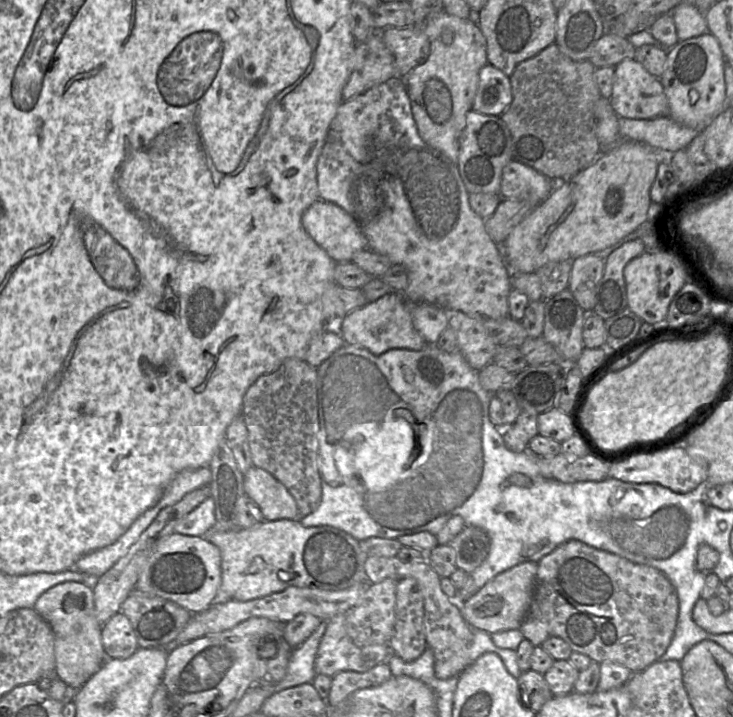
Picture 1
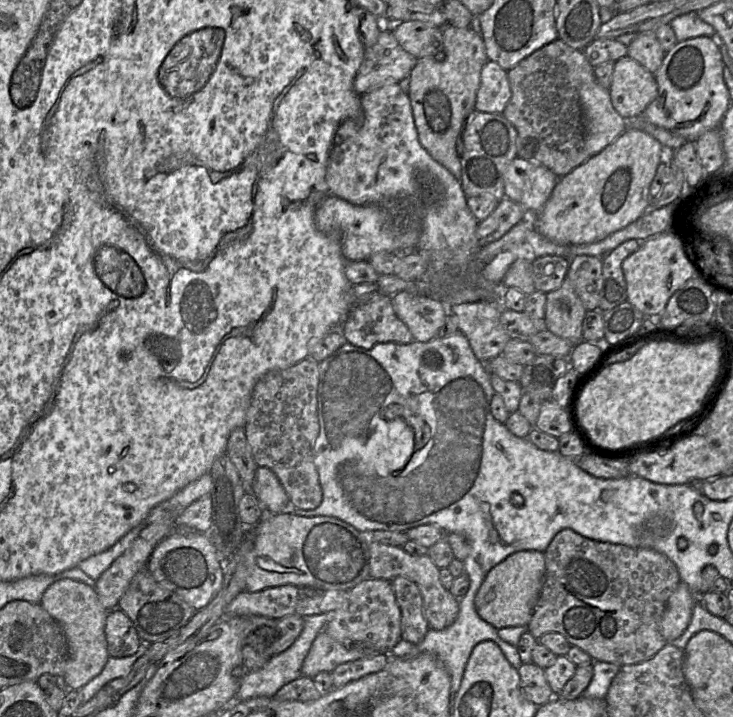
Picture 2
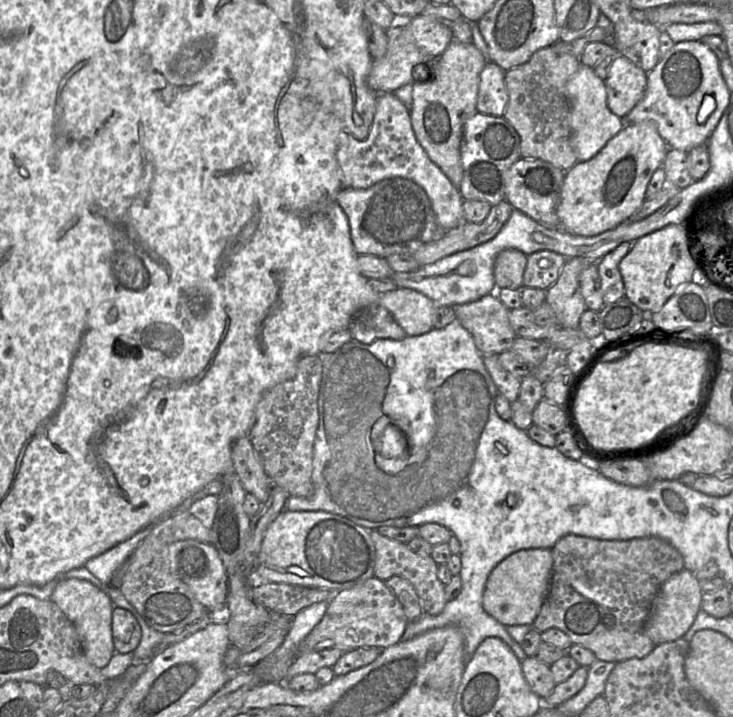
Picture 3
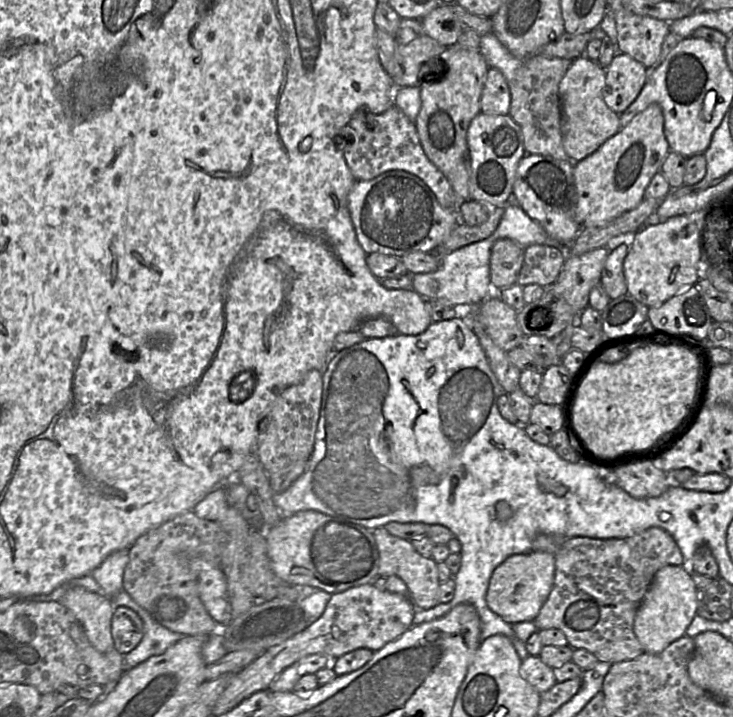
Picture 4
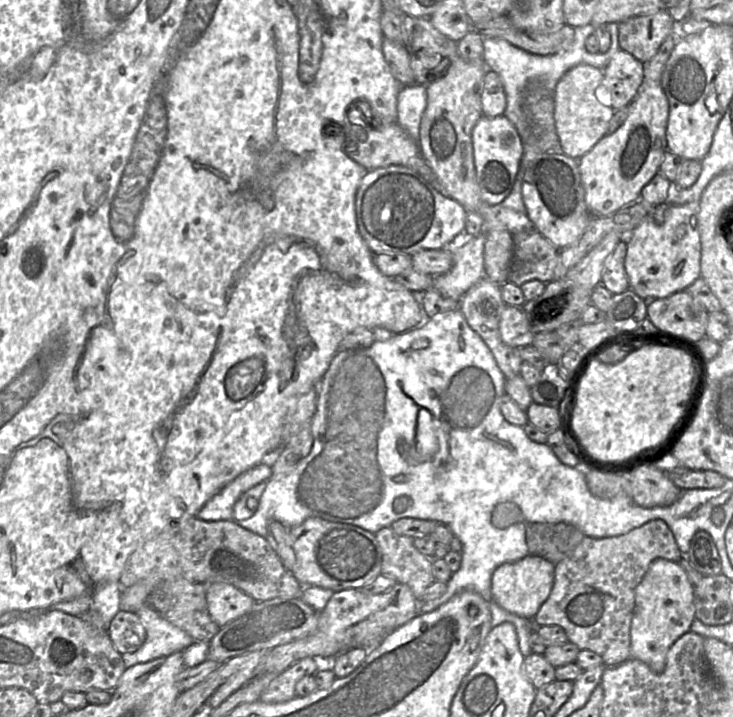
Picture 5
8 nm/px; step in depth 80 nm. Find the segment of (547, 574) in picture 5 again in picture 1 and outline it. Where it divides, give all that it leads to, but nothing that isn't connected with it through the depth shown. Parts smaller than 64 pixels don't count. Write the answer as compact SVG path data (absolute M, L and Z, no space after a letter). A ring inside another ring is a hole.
M522 562L492 578L460 604L461 613L471 628L493 634L519 629L531 605L538 562Z

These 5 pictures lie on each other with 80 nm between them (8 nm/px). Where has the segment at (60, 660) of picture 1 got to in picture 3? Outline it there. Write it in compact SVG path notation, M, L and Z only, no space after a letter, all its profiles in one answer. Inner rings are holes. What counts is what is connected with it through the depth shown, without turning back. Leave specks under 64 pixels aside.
M67 580L56 585L50 601L75 626L88 661L99 669L105 668L115 652L111 629L114 605L107 593L86 581Z

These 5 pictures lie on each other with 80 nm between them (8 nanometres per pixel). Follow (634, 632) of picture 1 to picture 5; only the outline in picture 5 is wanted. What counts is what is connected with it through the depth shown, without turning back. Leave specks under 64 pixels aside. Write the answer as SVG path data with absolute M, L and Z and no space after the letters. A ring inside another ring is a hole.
M656 519L651 520L643 524L642 526L631 530L630 532L614 536L614 537L607 537L607 538L593 538L585 536L580 544L574 549L574 551L567 556L565 559L560 561L558 564L555 565L555 575L554 575L554 584L551 590L551 593L548 599L541 605L540 609L534 616L534 622L537 626L549 626L549 625L557 625L560 626L566 633L568 637L568 641L574 643L578 646L580 650L591 650L598 655L601 656L603 659L604 664L606 667L615 666L624 661L631 658L630 655L630 625L633 616L633 610L635 607L635 588L642 580L643 576L645 575L646 571L649 568L651 562L657 558L663 558L673 562L679 562L683 554L679 550L675 538L666 525L666 523L662 520Z

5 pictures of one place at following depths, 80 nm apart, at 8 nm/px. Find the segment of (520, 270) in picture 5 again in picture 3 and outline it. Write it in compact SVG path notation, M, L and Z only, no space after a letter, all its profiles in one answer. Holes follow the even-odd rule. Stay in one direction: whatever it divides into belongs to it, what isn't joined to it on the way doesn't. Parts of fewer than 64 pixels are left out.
M550 250L527 255L523 286L548 290L558 280L566 261L564 255Z

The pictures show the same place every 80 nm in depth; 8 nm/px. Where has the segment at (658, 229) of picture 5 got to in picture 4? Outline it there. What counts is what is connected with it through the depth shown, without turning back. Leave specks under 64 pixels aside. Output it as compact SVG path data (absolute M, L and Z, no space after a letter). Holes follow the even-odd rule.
M703 210L691 214L673 216L658 224L646 224L636 231L629 240L629 250L624 258L623 272L627 284L627 293L647 307L663 304L686 287L694 286L702 277L703 255L701 227Z

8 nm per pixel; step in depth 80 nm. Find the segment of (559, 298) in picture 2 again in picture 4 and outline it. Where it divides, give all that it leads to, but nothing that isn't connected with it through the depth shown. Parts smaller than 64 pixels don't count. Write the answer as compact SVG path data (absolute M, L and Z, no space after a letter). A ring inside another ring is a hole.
M604 246L581 255L567 256L553 290L564 298L576 315L589 306L590 291L600 282L609 251Z

